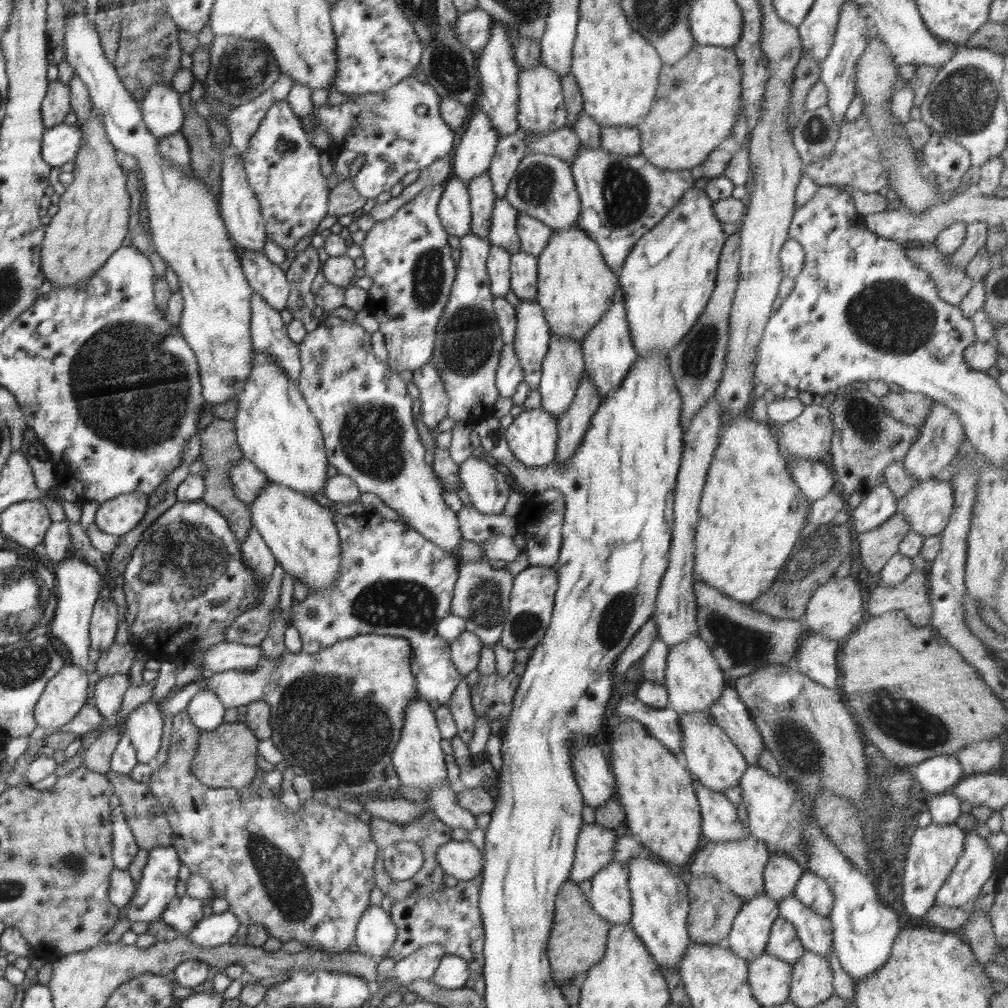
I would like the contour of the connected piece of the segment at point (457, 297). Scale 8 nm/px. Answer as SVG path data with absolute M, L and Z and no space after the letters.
M469 232L460 237L461 257L456 263L456 278L449 301L436 327L431 362L437 369L448 397L446 416L455 423L475 426L494 417L494 402L499 392L495 385L503 338L493 309L487 258L491 244Z

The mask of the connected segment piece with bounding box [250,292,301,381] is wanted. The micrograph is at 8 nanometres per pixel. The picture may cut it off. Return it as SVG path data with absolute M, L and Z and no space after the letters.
M255 292L251 298L251 343L253 344L253 352L270 352L271 357L275 360L280 368L283 368L285 375L290 380L299 380L301 373L301 360L298 345L293 340L290 340L286 332L286 324L281 317L281 312L274 310L262 296Z

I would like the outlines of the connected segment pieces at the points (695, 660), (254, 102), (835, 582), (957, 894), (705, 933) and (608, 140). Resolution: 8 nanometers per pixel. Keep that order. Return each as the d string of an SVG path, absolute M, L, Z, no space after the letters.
M698 634L669 648L664 686L668 694L669 706L677 713L709 712L709 708L720 699L727 685L726 682L724 672L716 662L711 648Z
M281 74L267 91L245 102L242 106L233 108L223 120L231 136L231 146L236 147L240 152L245 151L267 110L275 102L285 100L294 84L288 74Z
M850 576L842 579L833 579L817 588L808 601L804 614L806 628L820 632L830 640L846 638L864 619L865 608L862 605L862 592L858 583Z
M972 829L967 832L964 848L950 876L935 898L938 907L967 907L980 894L982 886L994 875L995 858L985 838Z
M712 874L693 876L687 886L689 912L687 930L689 940L698 944L721 944L731 932L736 915L745 904L745 899L732 893L727 884L722 884Z
M609 126L601 129L602 149L612 154L632 156L641 154L641 136L634 126Z

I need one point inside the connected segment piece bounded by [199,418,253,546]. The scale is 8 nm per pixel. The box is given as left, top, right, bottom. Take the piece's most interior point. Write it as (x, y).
(219, 450)

